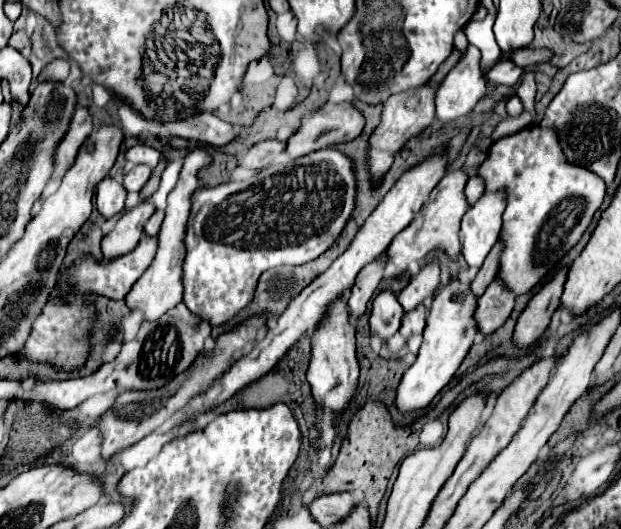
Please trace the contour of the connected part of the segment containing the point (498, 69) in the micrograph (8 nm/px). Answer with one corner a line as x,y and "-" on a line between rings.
508,58
500,60
490,72
488,72
488,78
498,82
498,84
504,84
504,86
514,86
522,80
524,76
524,68
512,64

